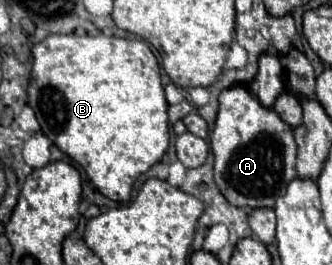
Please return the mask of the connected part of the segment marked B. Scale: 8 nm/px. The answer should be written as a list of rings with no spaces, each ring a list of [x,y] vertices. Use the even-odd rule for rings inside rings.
[[[69,33],[45,37],[33,45],[31,53],[33,71],[27,87],[27,105],[33,109],[43,135],[85,169],[99,193],[113,201],[129,201],[135,179],[159,163],[169,147],[167,101],[153,51],[139,39]]]

